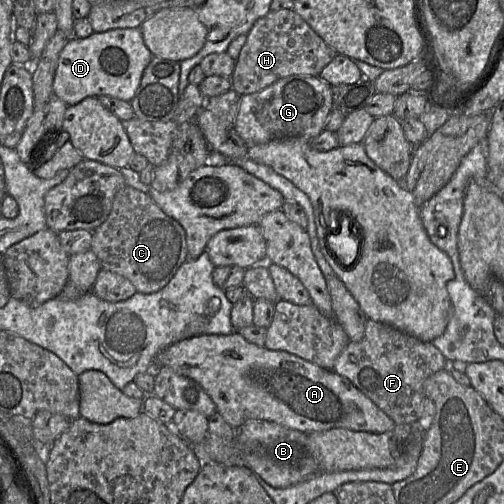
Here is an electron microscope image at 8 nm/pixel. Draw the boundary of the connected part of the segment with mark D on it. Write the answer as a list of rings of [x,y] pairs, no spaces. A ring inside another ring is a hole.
[[[140,28],[112,29],[103,33],[94,33],[87,38],[70,38],[58,59],[53,93],[67,106],[75,105],[87,97],[99,96],[110,96],[130,102],[152,57],[144,44]]]

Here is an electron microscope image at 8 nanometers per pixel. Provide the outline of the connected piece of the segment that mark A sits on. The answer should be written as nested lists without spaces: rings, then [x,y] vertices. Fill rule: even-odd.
[[[239,332],[200,335],[178,341],[157,353],[154,366],[155,369],[167,366],[200,384],[215,403],[217,412],[236,433],[248,420],[266,420],[303,433],[346,429],[381,434],[396,426],[372,400],[333,369],[324,369],[285,351],[259,347],[247,341]]]

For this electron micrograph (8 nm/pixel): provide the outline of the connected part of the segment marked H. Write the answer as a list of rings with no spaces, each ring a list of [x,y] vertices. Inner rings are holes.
[[[293,9],[269,11],[247,34],[230,78],[231,89],[242,96],[259,92],[291,75],[319,76],[337,54]]]

